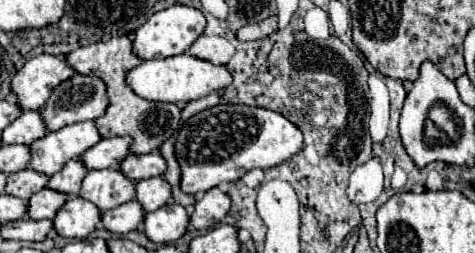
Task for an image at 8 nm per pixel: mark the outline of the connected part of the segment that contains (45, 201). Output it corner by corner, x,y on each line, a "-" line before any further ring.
44,188
28,200
28,218
32,220
50,218
52,220
56,216
56,210
60,210
60,206
64,206
66,200
68,200
68,194
60,194
58,190

